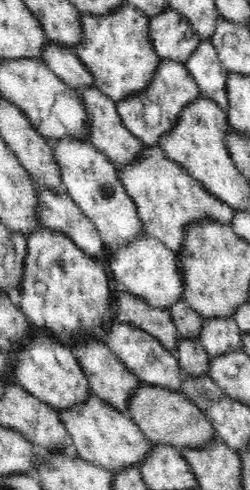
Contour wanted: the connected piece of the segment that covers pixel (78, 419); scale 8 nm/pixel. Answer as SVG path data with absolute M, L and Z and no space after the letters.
M89 394L89 398L81 403L64 410L57 409L57 412L80 457L88 462L98 463L112 474L131 466L138 467L141 460L153 450L153 443L146 440L133 419L94 395Z

